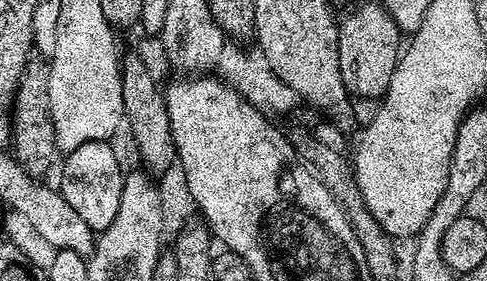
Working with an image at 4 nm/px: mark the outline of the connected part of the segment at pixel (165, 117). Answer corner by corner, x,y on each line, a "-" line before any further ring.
133,53
122,58
120,73
122,75
123,116
127,128
129,127
131,131
131,137
135,140
136,147
139,148
139,157
148,165
146,168
152,174
163,173
170,165
174,166
177,161
164,90
161,87
159,89
146,63

